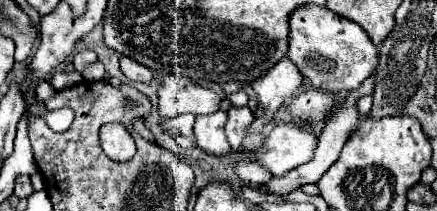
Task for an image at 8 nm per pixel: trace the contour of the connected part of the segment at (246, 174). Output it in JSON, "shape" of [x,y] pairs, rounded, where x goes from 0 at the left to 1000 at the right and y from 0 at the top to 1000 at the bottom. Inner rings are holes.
{"shape":[[[545,763],[545,773],[535,773],[535,820],[558,867],[581,867],[581,877],[600,877],[604,858],[622,848],[622,829],[604,791],[586,782],[581,763]]]}

